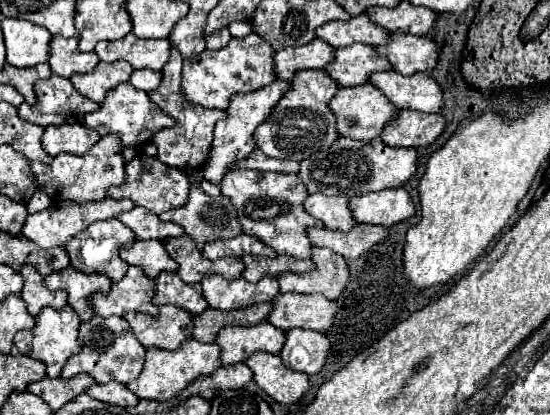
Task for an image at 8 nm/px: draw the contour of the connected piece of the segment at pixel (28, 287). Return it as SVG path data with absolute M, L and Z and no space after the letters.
M25 264L23 270L19 270L19 274L23 276L25 284L21 290L21 298L27 304L27 310L31 316L37 316L39 310L43 306L53 306L53 308L61 308L67 304L67 292L63 290L55 290L51 292L45 284L43 284L43 276Z

